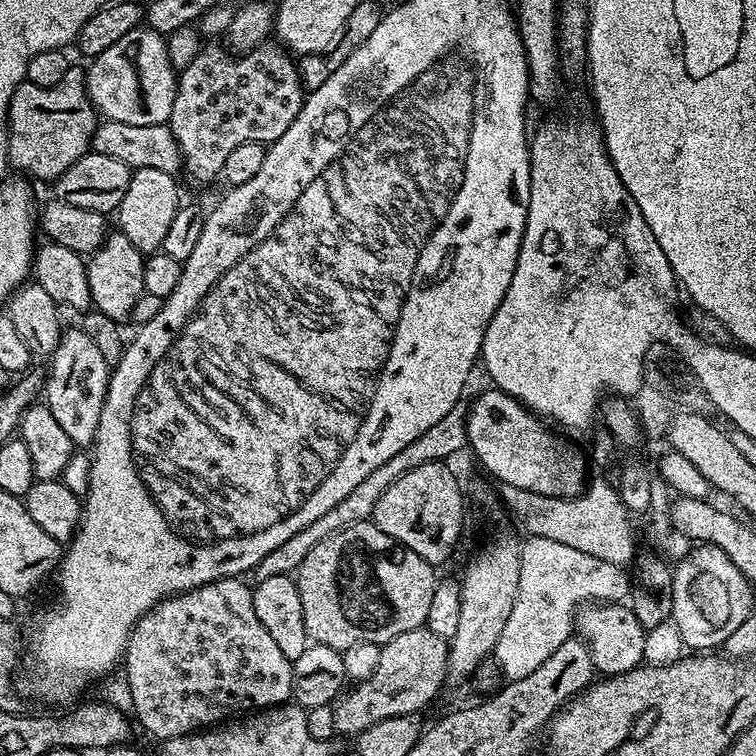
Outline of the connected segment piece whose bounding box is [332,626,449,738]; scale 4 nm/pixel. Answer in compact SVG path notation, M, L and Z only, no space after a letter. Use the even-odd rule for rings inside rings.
M427 626L406 630L406 634L398 634L398 638L390 638L390 642L379 645L376 656L376 665L372 673L361 682L357 688L349 687L335 701L336 713L332 716L332 724L348 738L354 738L371 724L382 722L386 718L395 716L411 716L423 713L423 708L440 692L440 687L445 687L446 673L448 671L448 646L449 641L438 638Z

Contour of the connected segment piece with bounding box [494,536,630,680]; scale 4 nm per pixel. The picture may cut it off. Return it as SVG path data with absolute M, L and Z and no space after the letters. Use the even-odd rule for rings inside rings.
M528 536L520 546L518 598L498 637L495 663L508 680L526 678L538 670L574 632L576 610L589 602L624 602L630 596L630 576L619 564L594 558L551 538Z

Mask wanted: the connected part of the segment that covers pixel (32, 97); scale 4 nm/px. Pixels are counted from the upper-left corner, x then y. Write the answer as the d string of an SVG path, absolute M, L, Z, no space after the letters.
M70 66L62 82L49 88L20 84L8 107L8 163L33 181L55 182L90 151L97 123L98 113L88 96L83 67Z

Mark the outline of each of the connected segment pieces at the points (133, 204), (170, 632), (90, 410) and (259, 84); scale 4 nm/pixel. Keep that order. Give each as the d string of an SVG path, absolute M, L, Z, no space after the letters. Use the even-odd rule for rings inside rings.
M138 168L133 171L130 186L126 186L119 208L114 213L118 223L118 231L126 234L139 252L151 254L163 249L166 234L170 231L170 222L174 222L174 214L178 214L182 197L176 185L177 177L166 170L150 170Z
M227 576L225 580L215 580L209 584L203 584L197 588L191 588L188 592L179 592L161 604L155 604L146 615L140 619L131 635L128 636L128 644L124 647L122 657L122 671L128 677L130 692L133 695L134 718L140 722L152 736L157 736L157 741L172 740L175 736L187 736L189 732L198 732L209 726L219 725L227 721L233 714L252 714L257 710L263 710L278 704L285 703L292 695L292 661L278 650L274 638L270 638L266 626L258 622L258 614L254 614L254 602L252 601L253 589L243 579L235 576Z
M76 326L61 331L58 346L47 365L46 403L58 426L66 430L73 445L88 446L96 439L98 422L102 418L102 406L108 397L110 366L101 352L94 347L94 341L84 333L83 327Z
M216 42L209 44L212 44L209 48L208 45L201 47L198 58L179 73L176 97L167 121L180 147L183 169L200 184L215 176L217 179L224 171L226 154L242 146L242 142L257 140L267 146L282 138L282 134L290 130L290 122L298 118L306 95L297 61L279 43L265 42L243 54L233 54L224 46L219 48Z

